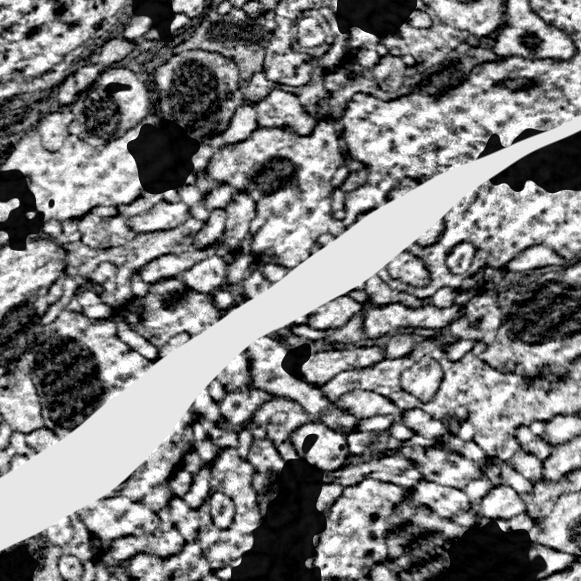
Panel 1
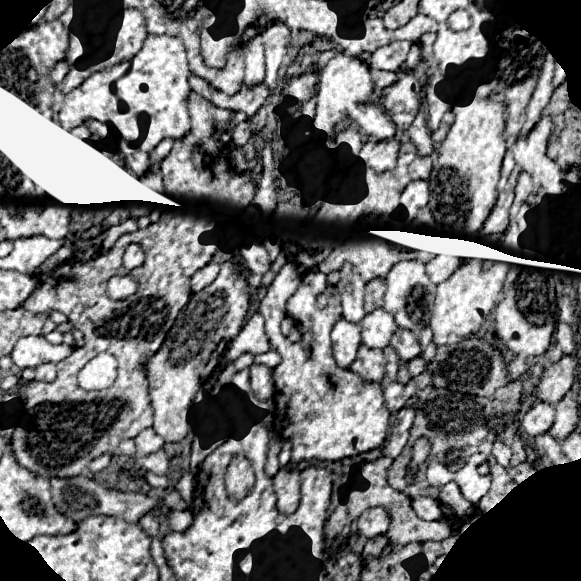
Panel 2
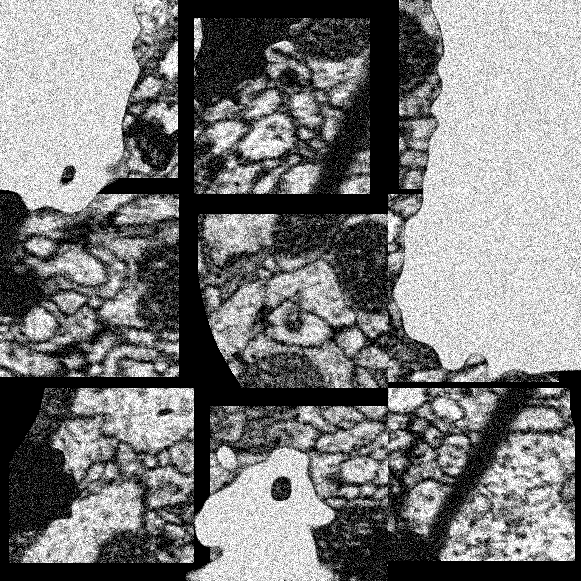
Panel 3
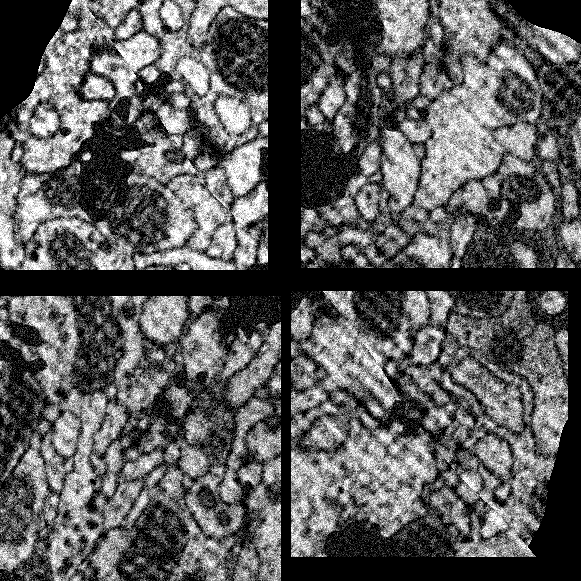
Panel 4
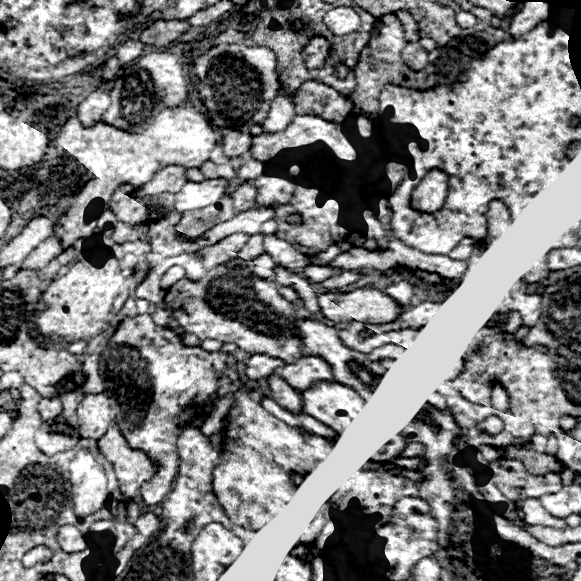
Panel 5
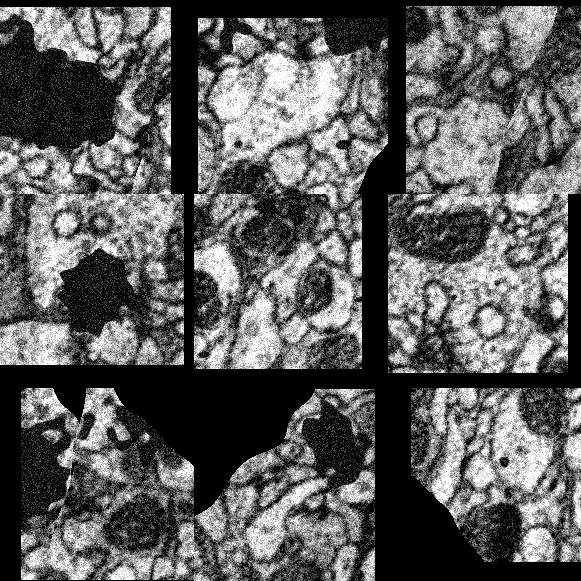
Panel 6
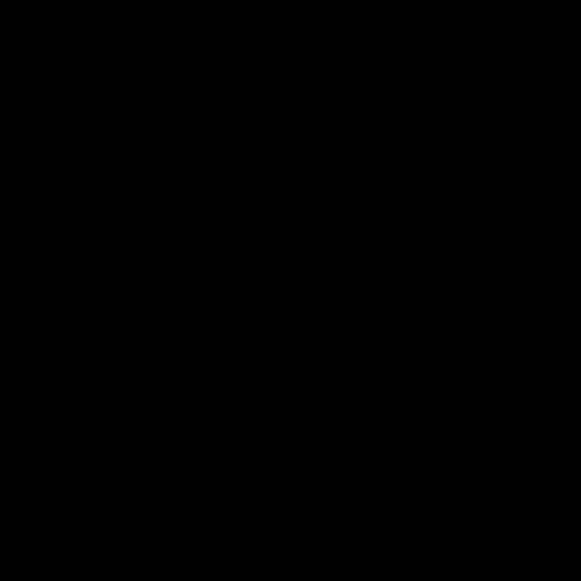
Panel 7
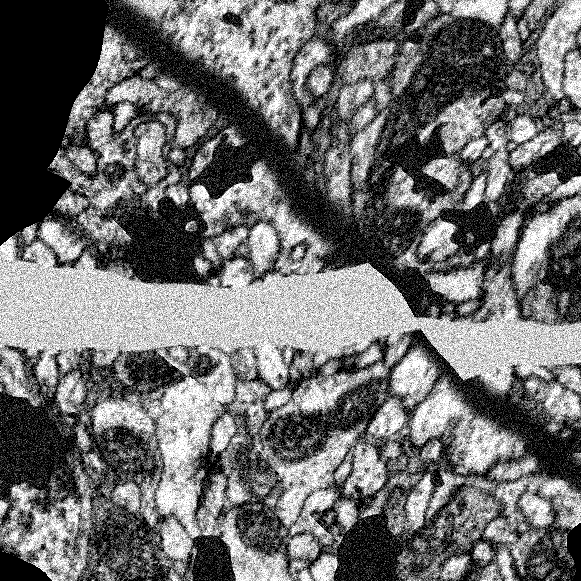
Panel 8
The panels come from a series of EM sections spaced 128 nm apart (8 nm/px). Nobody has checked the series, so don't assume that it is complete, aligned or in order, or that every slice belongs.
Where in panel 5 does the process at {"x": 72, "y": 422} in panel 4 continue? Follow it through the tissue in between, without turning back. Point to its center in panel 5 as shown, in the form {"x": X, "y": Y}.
{"x": 571, "y": 501}

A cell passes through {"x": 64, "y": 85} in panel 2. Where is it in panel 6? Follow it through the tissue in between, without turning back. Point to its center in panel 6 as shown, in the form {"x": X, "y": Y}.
{"x": 290, "y": 165}

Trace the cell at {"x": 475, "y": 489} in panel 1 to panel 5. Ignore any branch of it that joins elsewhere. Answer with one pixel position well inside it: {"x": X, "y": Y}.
{"x": 535, "y": 513}

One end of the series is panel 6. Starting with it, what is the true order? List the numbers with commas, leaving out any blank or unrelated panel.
6, 2, 8, 5, 1, 3, 4

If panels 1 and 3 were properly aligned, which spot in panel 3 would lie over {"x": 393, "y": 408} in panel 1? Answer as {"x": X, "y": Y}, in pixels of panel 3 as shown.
{"x": 9, "y": 354}

